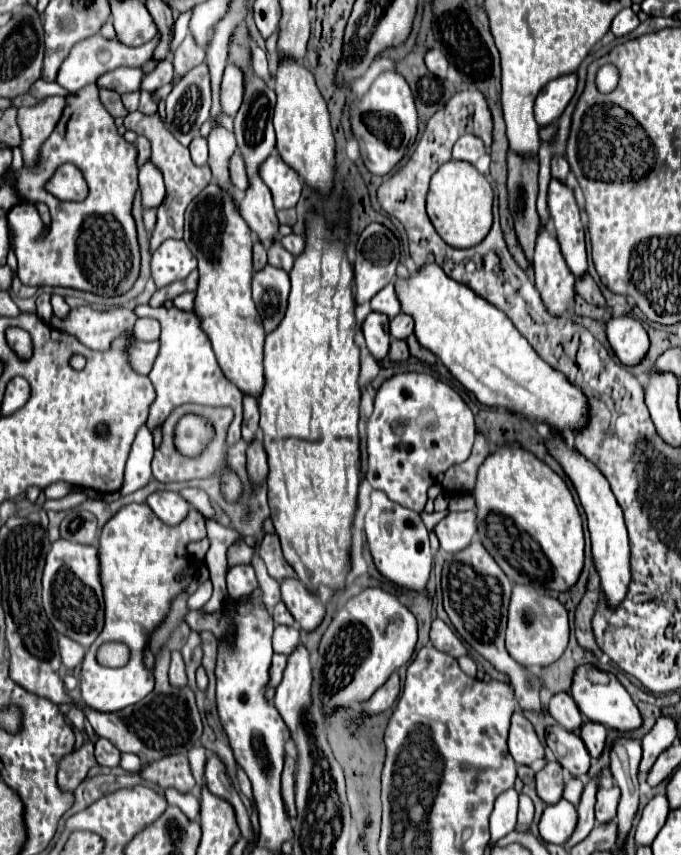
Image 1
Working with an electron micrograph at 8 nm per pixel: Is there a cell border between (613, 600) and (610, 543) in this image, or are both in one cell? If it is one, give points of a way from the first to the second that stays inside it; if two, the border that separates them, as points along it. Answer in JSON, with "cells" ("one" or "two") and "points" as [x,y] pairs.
{"cells":"one","points":[[609,564]]}

